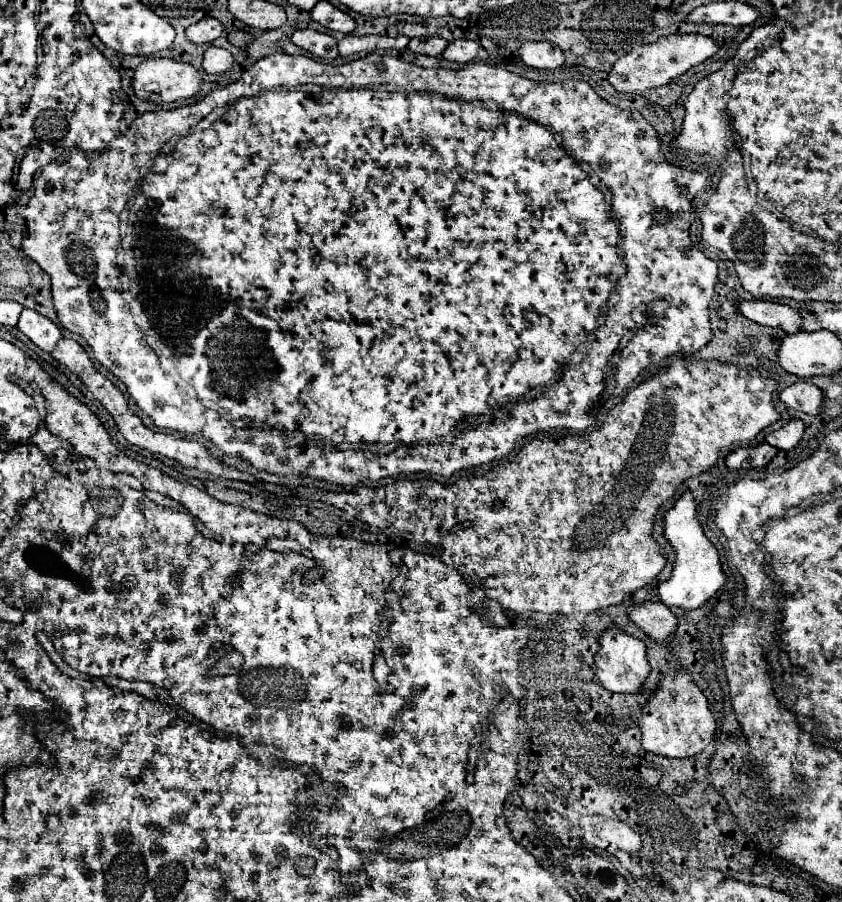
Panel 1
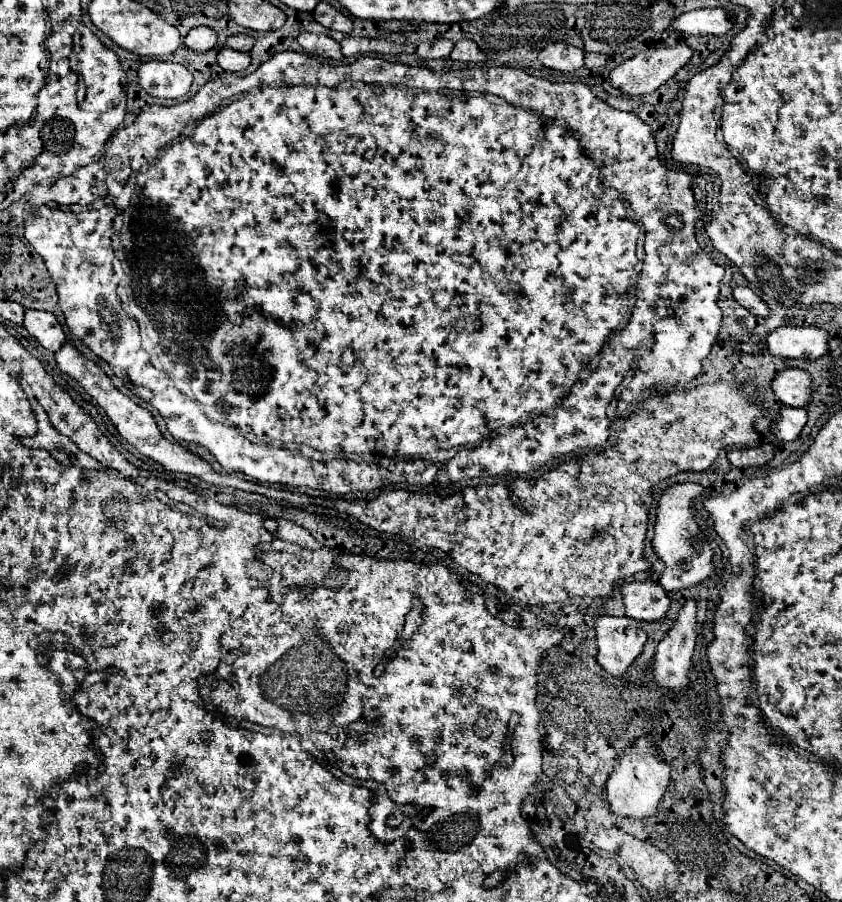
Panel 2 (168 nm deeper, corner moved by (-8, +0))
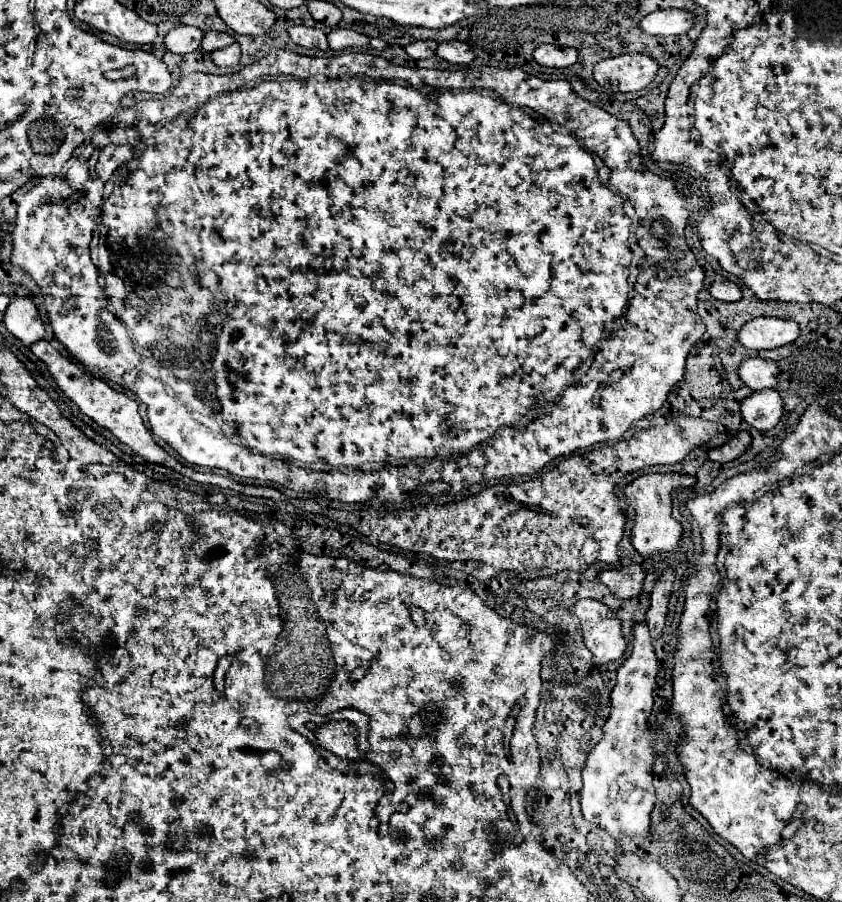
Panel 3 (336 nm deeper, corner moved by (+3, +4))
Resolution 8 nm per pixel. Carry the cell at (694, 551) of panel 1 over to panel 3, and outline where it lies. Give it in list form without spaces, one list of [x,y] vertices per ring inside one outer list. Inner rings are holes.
[[[646,474],[626,486],[626,496],[634,506],[636,518],[632,528],[632,544],[646,558],[674,558],[682,540],[682,524],[672,516],[672,490],[682,486],[694,486],[696,478],[688,474]]]

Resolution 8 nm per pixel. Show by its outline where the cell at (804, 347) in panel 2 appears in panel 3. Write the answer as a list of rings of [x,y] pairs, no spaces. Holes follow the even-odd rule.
[[[754,318],[746,322],[738,334],[742,346],[752,350],[770,350],[792,344],[800,336],[800,328],[792,320],[782,318]]]

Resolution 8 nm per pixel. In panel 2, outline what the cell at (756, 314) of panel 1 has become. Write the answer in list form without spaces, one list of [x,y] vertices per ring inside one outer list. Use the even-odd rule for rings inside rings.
[[[733,286],[733,298],[755,316],[769,316],[767,304],[747,286]]]

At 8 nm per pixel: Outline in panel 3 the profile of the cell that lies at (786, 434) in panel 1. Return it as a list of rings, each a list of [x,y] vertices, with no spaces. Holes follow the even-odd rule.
[[[760,390],[742,400],[742,418],[756,430],[772,430],[784,414],[782,396],[776,390]]]

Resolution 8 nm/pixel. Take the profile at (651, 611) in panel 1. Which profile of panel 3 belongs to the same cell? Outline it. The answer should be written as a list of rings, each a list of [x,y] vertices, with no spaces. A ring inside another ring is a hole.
[[[638,564],[632,566],[622,566],[616,570],[604,570],[600,572],[600,582],[604,582],[612,596],[618,600],[632,600],[642,594],[642,582],[644,582],[644,572]]]

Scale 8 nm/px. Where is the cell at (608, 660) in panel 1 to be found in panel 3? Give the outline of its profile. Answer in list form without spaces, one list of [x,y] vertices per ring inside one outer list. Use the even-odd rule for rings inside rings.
[[[580,600],[570,612],[580,620],[584,644],[594,654],[594,664],[606,664],[618,660],[626,650],[620,620],[606,604],[598,600]]]

